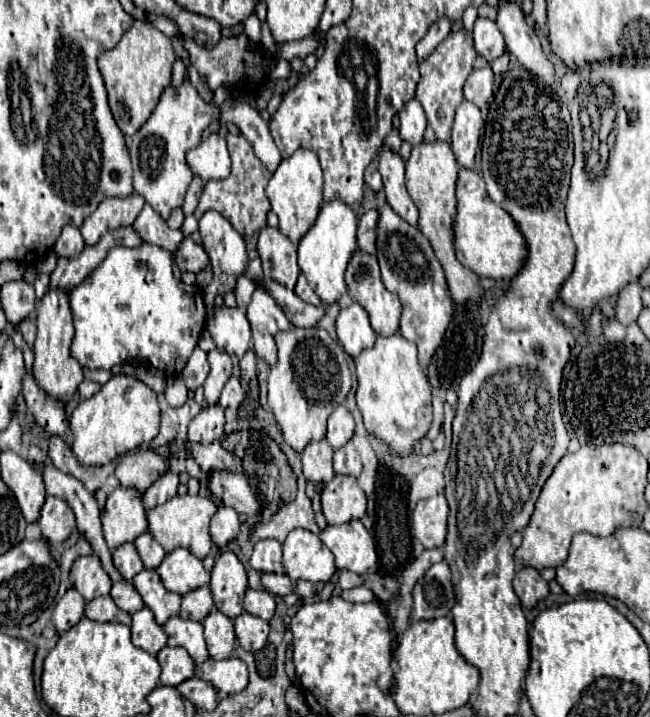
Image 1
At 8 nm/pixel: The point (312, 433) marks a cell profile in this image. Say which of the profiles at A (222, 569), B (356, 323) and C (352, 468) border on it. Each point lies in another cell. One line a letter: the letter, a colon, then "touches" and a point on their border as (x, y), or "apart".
A: apart
B: touches (343, 349)
C: apart

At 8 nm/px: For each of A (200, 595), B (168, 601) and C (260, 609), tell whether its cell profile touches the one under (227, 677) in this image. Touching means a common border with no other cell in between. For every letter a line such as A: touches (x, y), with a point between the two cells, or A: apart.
A: apart
B: apart
C: apart

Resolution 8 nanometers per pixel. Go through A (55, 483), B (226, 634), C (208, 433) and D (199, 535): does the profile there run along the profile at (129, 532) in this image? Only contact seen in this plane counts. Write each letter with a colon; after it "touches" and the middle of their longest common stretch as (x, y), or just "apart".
A: touches (103, 532)
B: apart
C: apart
D: touches (147, 521)

